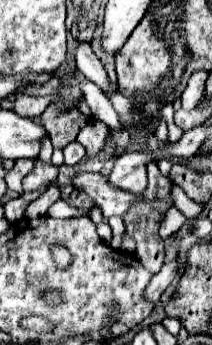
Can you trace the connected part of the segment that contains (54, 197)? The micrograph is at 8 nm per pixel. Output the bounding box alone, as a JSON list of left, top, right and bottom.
[26,185,60,217]

